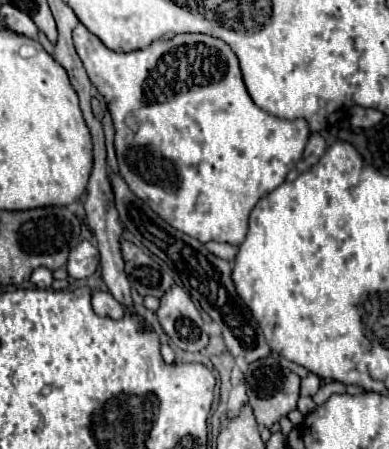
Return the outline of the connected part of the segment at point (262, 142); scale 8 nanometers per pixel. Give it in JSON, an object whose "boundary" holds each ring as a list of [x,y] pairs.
{"boundary":[[[78,24],[74,28],[74,46],[76,52],[88,72],[88,78],[92,80],[92,84],[96,86],[96,90],[108,100],[108,110],[112,114],[112,122],[114,122],[114,130],[116,130],[116,138],[114,138],[114,146],[116,146],[116,158],[118,158],[118,168],[120,168],[120,176],[126,180],[126,184],[130,186],[130,190],[144,202],[148,202],[148,206],[152,206],[152,210],[164,220],[168,222],[172,228],[198,238],[200,242],[228,242],[238,246],[244,240],[244,234],[248,232],[248,214],[252,210],[252,206],[268,192],[274,190],[276,186],[280,186],[286,178],[286,174],[294,168],[294,164],[302,158],[304,146],[308,142],[310,136],[310,128],[308,122],[298,118],[298,120],[280,120],[276,116],[270,116],[268,112],[264,112],[262,108],[258,108],[240,74],[240,66],[238,66],[238,58],[236,54],[230,50],[230,46],[218,38],[206,36],[206,34],[176,34],[168,40],[156,40],[152,42],[148,48],[142,50],[134,50],[134,52],[112,52],[108,50],[92,32],[88,32],[88,28],[84,28],[84,24]]]}

